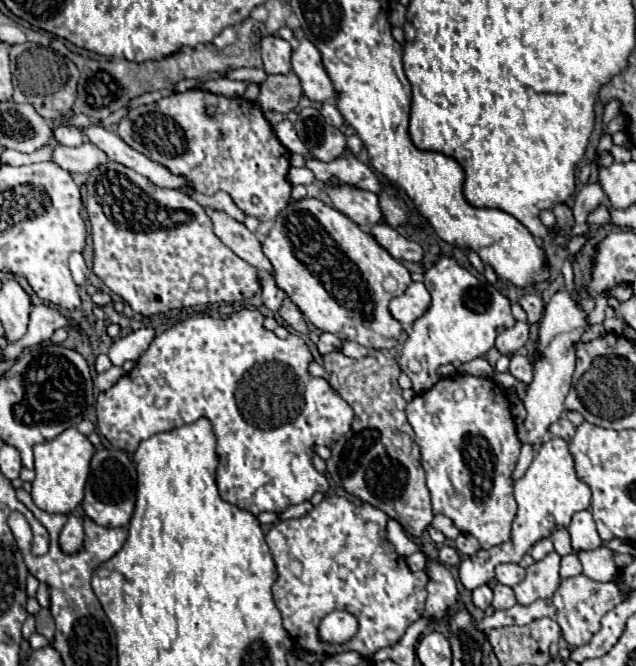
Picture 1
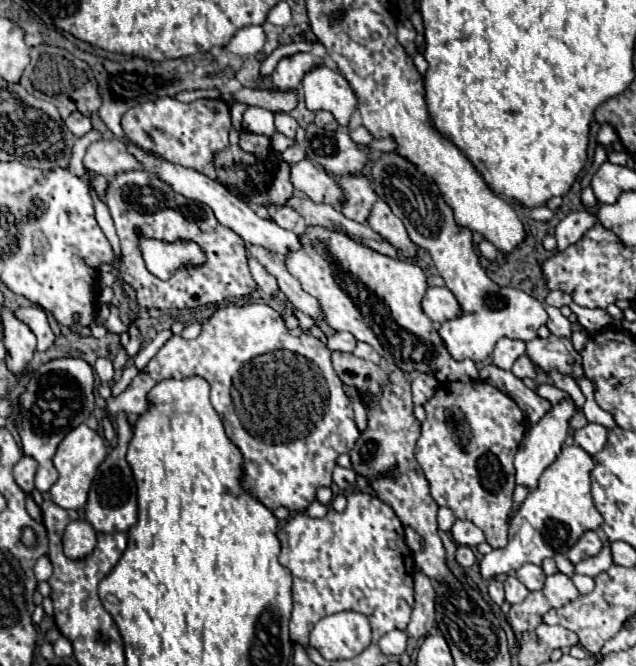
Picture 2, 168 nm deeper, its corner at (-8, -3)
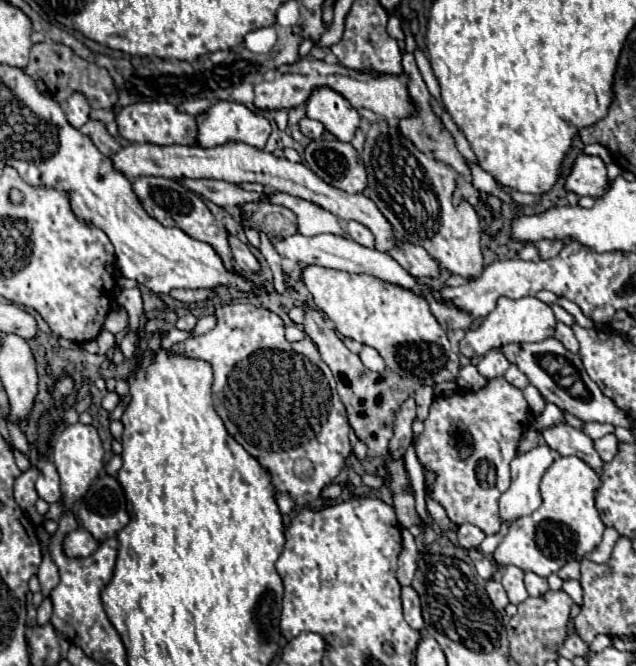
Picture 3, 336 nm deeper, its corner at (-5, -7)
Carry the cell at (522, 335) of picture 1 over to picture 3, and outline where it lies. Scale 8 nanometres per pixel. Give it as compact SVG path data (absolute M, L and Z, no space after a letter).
M492 349L490 353L486 353L486 357L482 357L480 363L478 363L478 371L488 379L504 375L508 367L510 367L510 361L498 349Z

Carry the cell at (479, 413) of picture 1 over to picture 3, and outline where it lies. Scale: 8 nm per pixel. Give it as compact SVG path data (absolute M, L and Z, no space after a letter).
M504 377L490 379L488 385L482 387L480 391L458 389L454 395L434 397L430 413L424 421L424 433L416 437L414 449L420 465L426 471L436 473L434 481L428 485L428 497L438 501L456 525L472 523L480 527L486 535L496 535L500 531L498 499L510 485L510 461L518 451L524 427L528 427L528 417L530 407L522 391L510 385Z

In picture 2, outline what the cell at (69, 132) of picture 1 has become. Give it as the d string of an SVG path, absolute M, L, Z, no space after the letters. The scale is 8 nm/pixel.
M71 113L65 119L65 123L73 131L75 137L81 137L81 135L85 135L91 129L91 119L87 115L83 115L83 113Z

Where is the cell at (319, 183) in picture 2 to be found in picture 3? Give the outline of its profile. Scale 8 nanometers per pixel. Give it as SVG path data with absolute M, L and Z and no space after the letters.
M228 141L226 145L218 145L206 151L198 151L198 147L182 147L182 145L140 145L140 143L128 143L120 147L114 155L108 155L114 169L120 171L126 177L140 177L140 175L160 175L168 179L222 179L230 183L262 183L264 187L272 187L276 191L288 193L292 197L300 197L304 201L316 203L322 209L334 213L336 217L344 221L360 221L366 225L374 237L376 237L376 249L386 251L390 249L390 237L394 237L394 231L386 217L378 211L374 201L370 201L362 193L346 193L342 189L336 189L322 181L308 165L304 163L292 163L286 157L276 157L274 153L266 153L258 147L250 147L240 141Z

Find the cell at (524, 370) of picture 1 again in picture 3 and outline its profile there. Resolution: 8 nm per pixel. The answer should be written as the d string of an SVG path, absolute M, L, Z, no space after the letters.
M510 365L510 369L504 373L504 379L518 389L524 389L528 385L528 377L516 365Z

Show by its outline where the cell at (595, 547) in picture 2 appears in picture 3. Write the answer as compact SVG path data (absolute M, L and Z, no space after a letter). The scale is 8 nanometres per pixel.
M570 561L570 563L566 563L566 565L558 571L558 575L560 575L562 579L580 579L580 561Z

